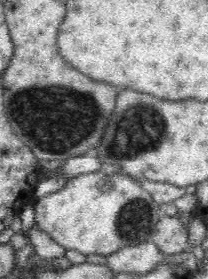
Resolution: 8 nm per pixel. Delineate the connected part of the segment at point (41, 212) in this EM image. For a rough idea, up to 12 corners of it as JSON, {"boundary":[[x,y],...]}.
{"boundary":[[104,169],[32,201],[37,230],[106,257],[151,241],[163,214]]}

